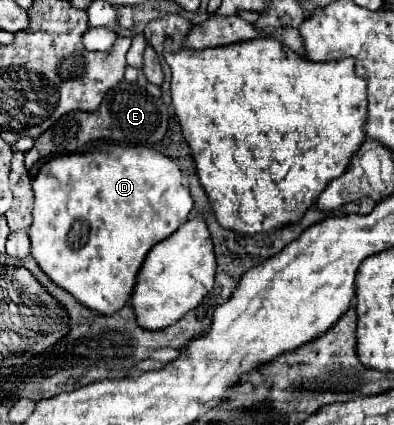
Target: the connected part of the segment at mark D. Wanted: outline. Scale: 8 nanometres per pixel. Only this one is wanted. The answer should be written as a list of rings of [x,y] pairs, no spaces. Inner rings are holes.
[[[108,145],[108,147],[98,147],[98,149],[92,149],[92,151],[86,151],[86,153],[72,153],[72,155],[62,155],[62,157],[52,157],[50,161],[46,161],[42,165],[42,169],[38,171],[38,175],[34,177],[32,181],[32,189],[34,189],[34,195],[36,195],[36,203],[34,203],[34,223],[30,227],[30,241],[32,241],[32,257],[38,261],[38,265],[42,267],[42,271],[54,281],[58,283],[62,289],[70,291],[82,305],[86,305],[88,309],[92,311],[98,311],[102,315],[112,315],[116,313],[118,309],[122,309],[130,295],[132,295],[132,289],[136,285],[136,275],[148,255],[148,251],[164,241],[166,237],[170,237],[190,215],[192,211],[192,197],[190,197],[190,191],[188,187],[184,185],[184,179],[182,179],[182,171],[178,169],[178,165],[150,149],[150,147],[122,147],[122,145]]]

